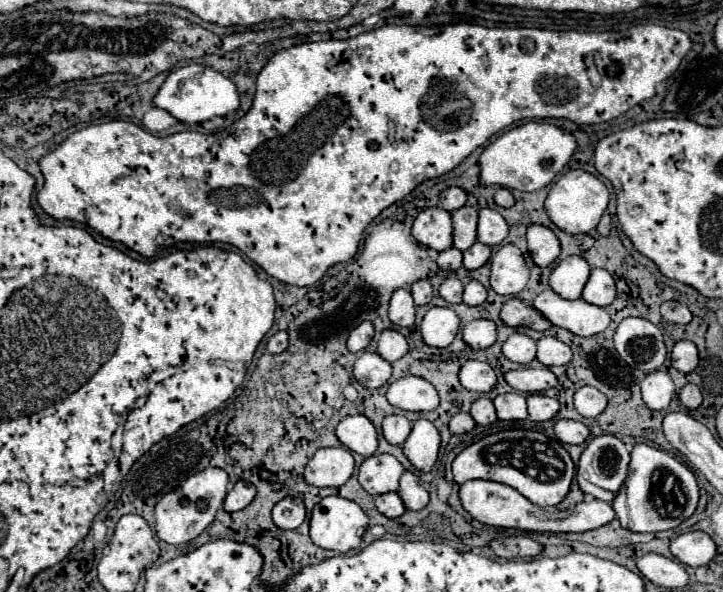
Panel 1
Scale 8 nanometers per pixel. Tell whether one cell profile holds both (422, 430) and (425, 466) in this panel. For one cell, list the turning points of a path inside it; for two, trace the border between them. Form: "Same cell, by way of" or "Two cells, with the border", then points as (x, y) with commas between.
Same cell, by way of (430, 448)

